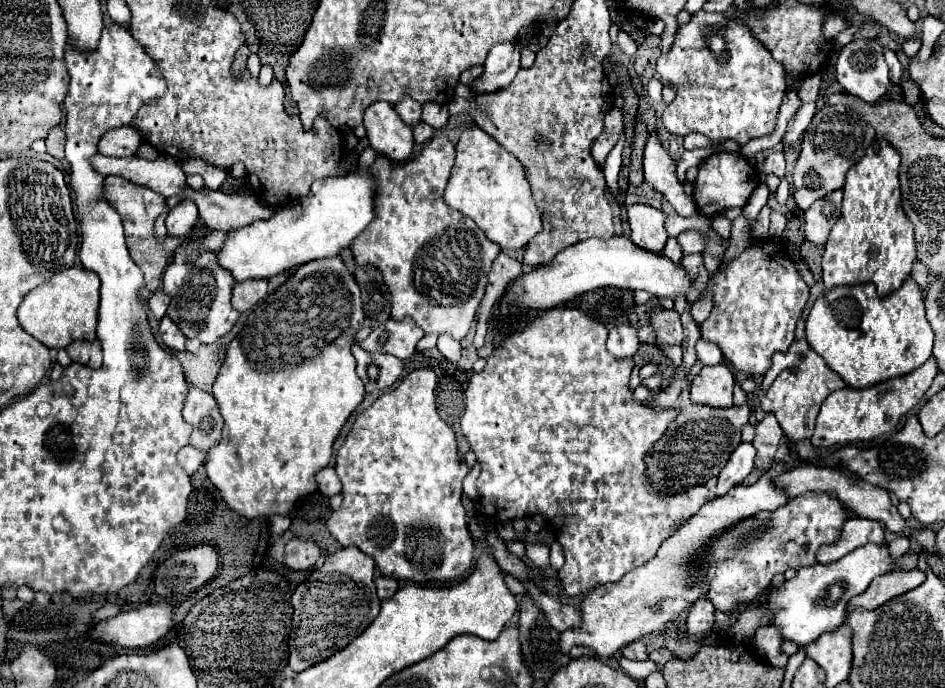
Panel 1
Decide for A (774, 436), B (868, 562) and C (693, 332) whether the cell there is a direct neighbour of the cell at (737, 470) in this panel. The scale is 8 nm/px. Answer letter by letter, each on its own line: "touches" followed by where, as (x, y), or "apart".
A: touches (755, 455)
B: apart
C: touches (728, 458)

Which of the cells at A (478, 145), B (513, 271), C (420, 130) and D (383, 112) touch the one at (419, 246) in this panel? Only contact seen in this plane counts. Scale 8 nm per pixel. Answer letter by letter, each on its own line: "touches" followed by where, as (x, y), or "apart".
A: touches (462, 213)
B: touches (493, 261)
C: touches (431, 138)
D: touches (393, 159)

